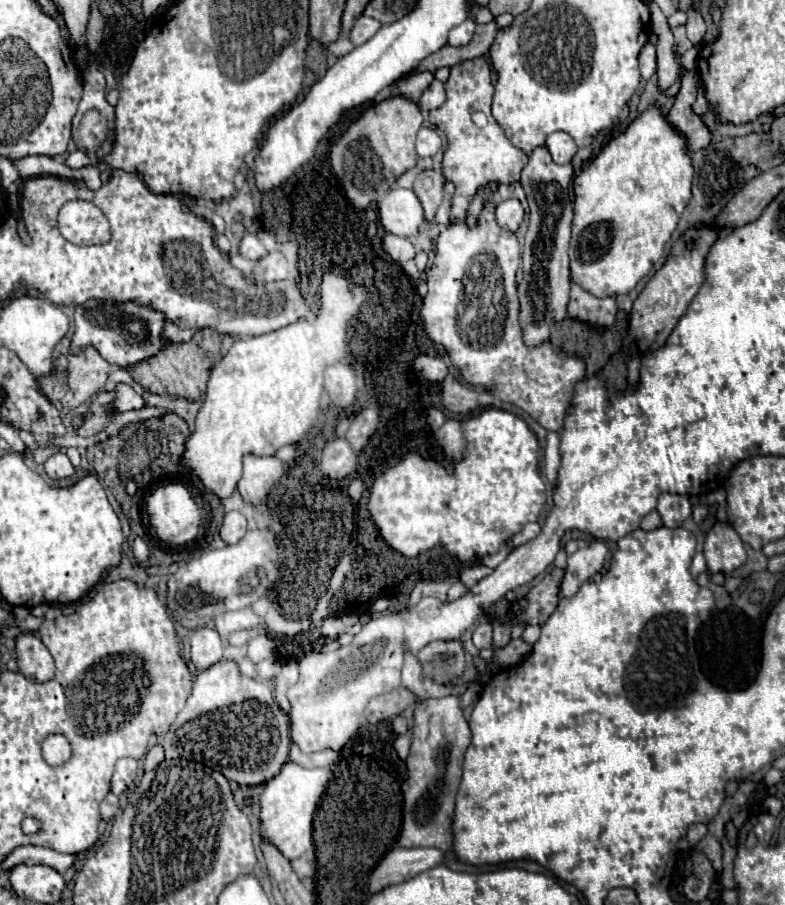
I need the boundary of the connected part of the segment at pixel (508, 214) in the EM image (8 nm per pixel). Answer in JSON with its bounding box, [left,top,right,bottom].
[496,198,524,232]

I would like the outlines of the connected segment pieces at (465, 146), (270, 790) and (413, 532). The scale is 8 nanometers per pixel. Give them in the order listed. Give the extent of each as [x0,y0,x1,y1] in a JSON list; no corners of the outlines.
[[430,58,528,222],[260,762,337,860],[368,408,546,566]]

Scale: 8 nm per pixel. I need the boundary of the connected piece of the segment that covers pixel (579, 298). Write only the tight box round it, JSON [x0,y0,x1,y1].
[568,282,618,326]

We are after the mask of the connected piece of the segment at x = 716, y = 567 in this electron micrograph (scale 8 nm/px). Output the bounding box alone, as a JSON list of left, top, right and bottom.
[704,522,746,574]

